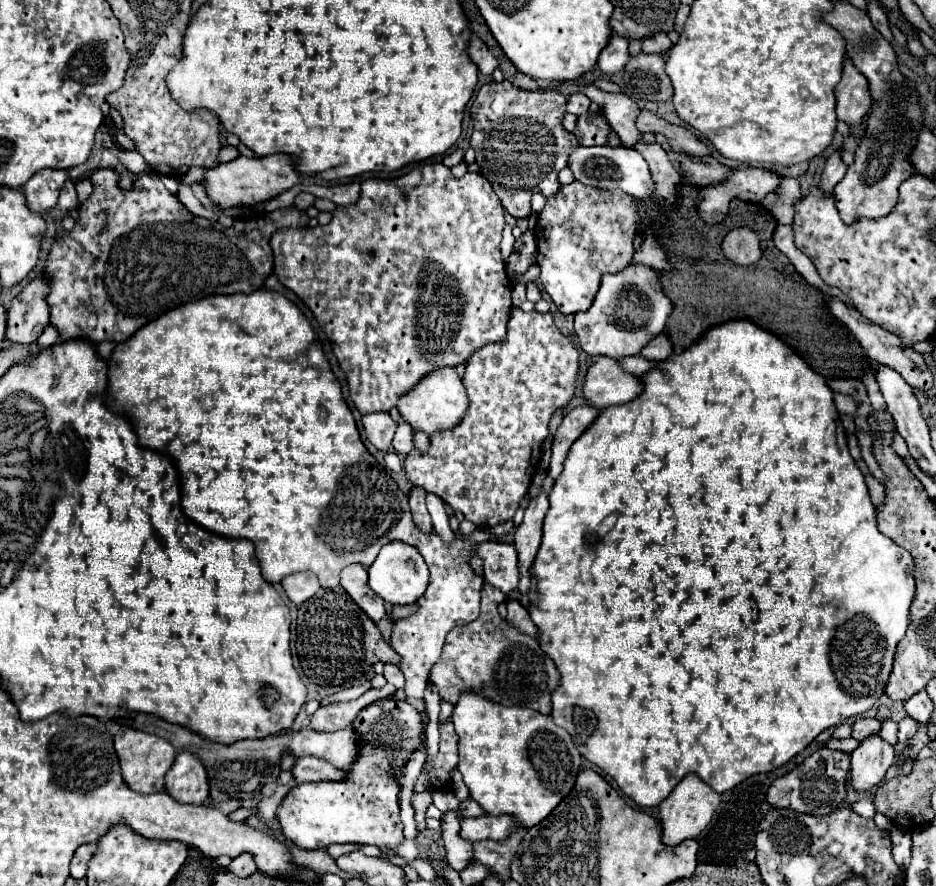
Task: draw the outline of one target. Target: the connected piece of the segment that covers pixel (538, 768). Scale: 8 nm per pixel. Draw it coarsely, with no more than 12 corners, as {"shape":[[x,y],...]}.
{"shape":[[464,694],[458,770],[484,814],[532,828],[582,756],[550,716]]}

